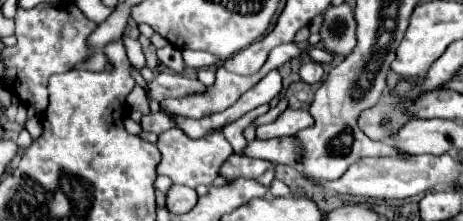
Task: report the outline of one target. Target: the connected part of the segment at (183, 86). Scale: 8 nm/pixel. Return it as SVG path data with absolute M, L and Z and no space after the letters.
M160 73L152 83L148 83L148 87L150 87L148 95L154 97L156 101L168 97L184 97L190 93L202 93L206 89L206 85L200 83L198 79L190 79L180 73Z

